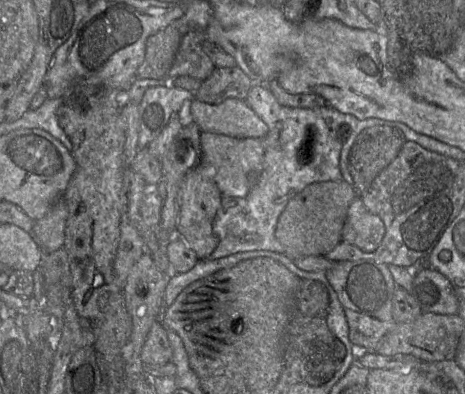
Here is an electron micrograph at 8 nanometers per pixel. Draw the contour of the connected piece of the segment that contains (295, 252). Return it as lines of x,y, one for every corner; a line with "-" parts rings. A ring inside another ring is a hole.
344,180
314,183
293,197
280,215
275,229
275,237
285,249
284,255
295,261
304,256
325,256
333,250
342,241
348,208
356,197
354,187

